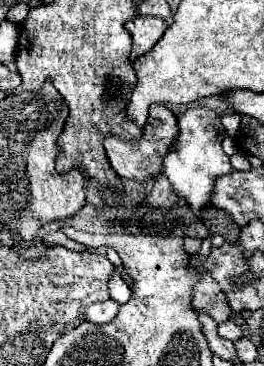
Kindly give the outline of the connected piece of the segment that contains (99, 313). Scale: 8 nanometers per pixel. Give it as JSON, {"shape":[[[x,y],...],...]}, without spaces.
{"shape":[[[103,301],[103,303],[91,303],[87,309],[85,309],[85,319],[89,323],[97,323],[97,325],[103,325],[103,323],[109,323],[119,311],[119,303],[115,301]]]}

